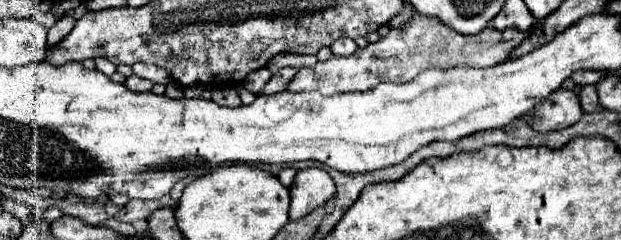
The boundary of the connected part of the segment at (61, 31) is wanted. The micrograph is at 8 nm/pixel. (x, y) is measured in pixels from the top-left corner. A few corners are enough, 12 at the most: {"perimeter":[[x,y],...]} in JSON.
{"perimeter":[[71,16],[49,28],[49,46],[61,42],[75,26]]}

